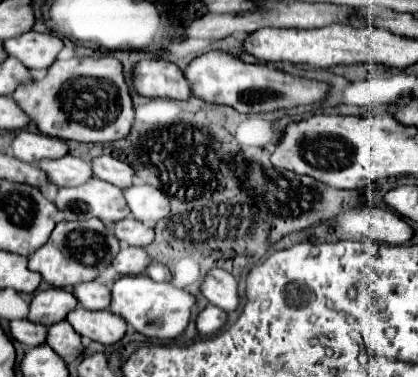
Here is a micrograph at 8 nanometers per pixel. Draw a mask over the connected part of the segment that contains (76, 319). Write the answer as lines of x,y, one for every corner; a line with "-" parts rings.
78,305
68,313
66,321
74,327
74,331
82,337
90,337
92,341
112,345
120,341
126,333
126,321
118,315
114,315
108,309
102,311
90,311

